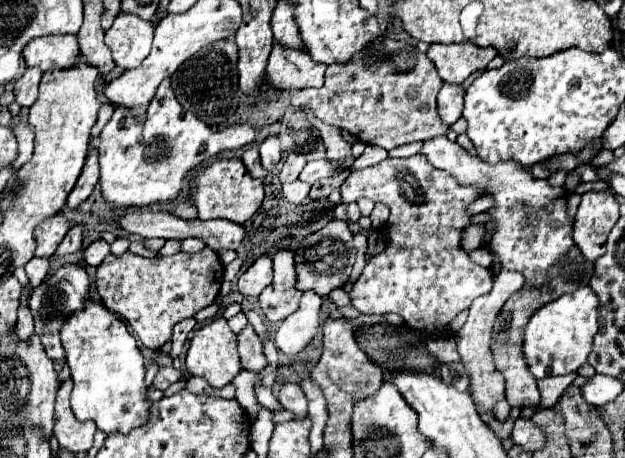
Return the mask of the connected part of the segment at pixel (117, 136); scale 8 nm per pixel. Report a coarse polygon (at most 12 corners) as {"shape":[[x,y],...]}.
{"shape":[[164,80],[144,122],[116,108],[98,138],[106,202],[176,200],[248,124],[210,130]]}

